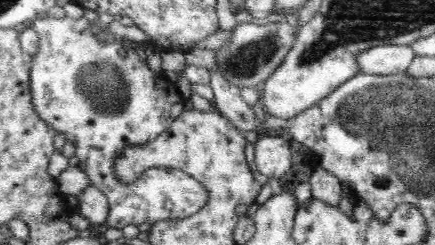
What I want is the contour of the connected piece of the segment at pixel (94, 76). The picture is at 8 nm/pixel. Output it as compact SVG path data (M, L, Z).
M48 16L42 19L36 18L32 23L34 28L38 31L38 46L36 46L35 53L31 55L29 71L27 72L27 82L29 82L29 104L31 104L33 114L35 114L45 126L51 128L53 132L60 134L60 136L64 136L64 140L67 140L70 144L74 144L73 158L76 158L79 163L82 162L82 164L84 164L82 171L86 174L88 181L98 190L102 191L102 194L106 197L107 217L105 218L105 222L108 226L122 229L128 224L133 224L134 226L144 224L144 222L155 224L162 220L185 219L186 216L192 216L194 212L202 208L203 190L202 185L198 184L198 181L194 181L194 179L190 177L190 174L169 167L148 168L148 170L144 170L136 180L132 180L130 184L124 184L124 182L118 180L116 168L112 167L116 166L116 160L118 160L118 156L120 156L120 152L122 152L124 148L128 148L128 146L138 146L138 144L144 146L144 144L150 143L151 140L158 138L178 116L178 113L184 108L185 99L180 94L177 85L172 82L170 78L164 78L164 73L152 71L152 69L148 67L148 63L146 64L134 50L123 48L124 40L122 38L112 38L112 36L108 36L106 33L98 35L94 32L92 26L90 26L84 34L70 34L70 32L76 30L76 24L78 24L78 22L84 24L86 20L84 20L84 18L70 18L67 16L64 18L51 18Z

